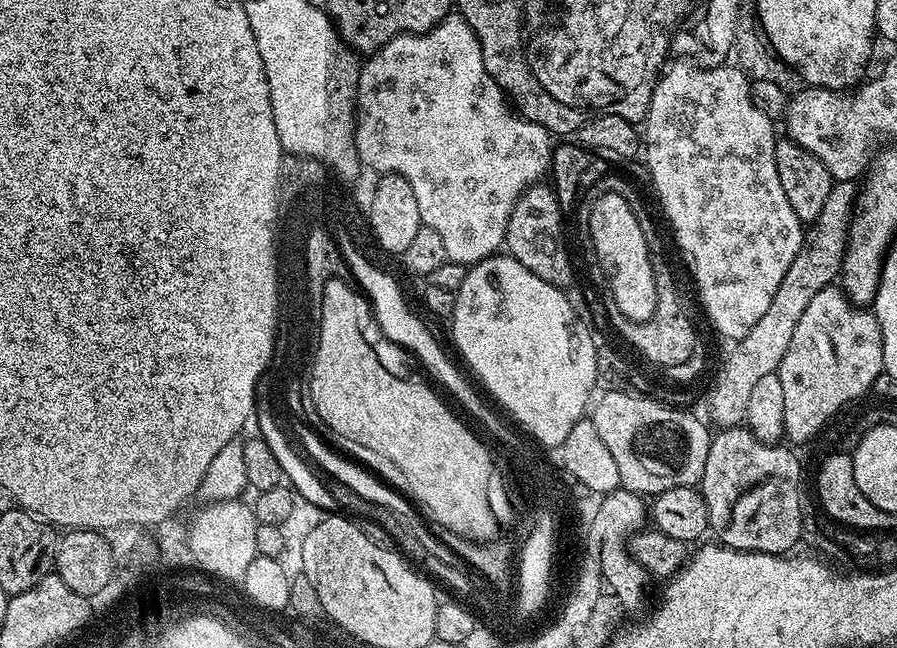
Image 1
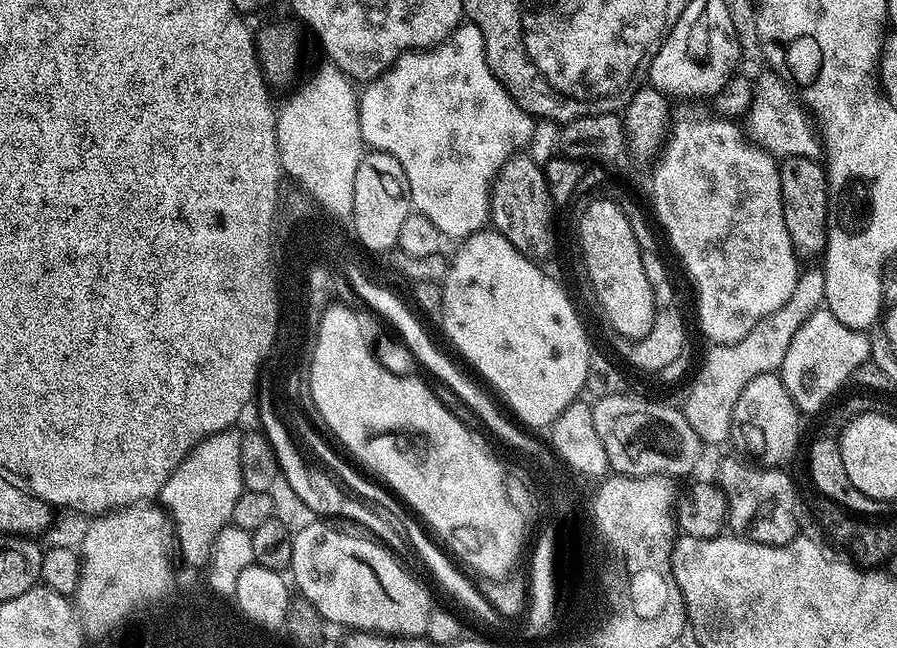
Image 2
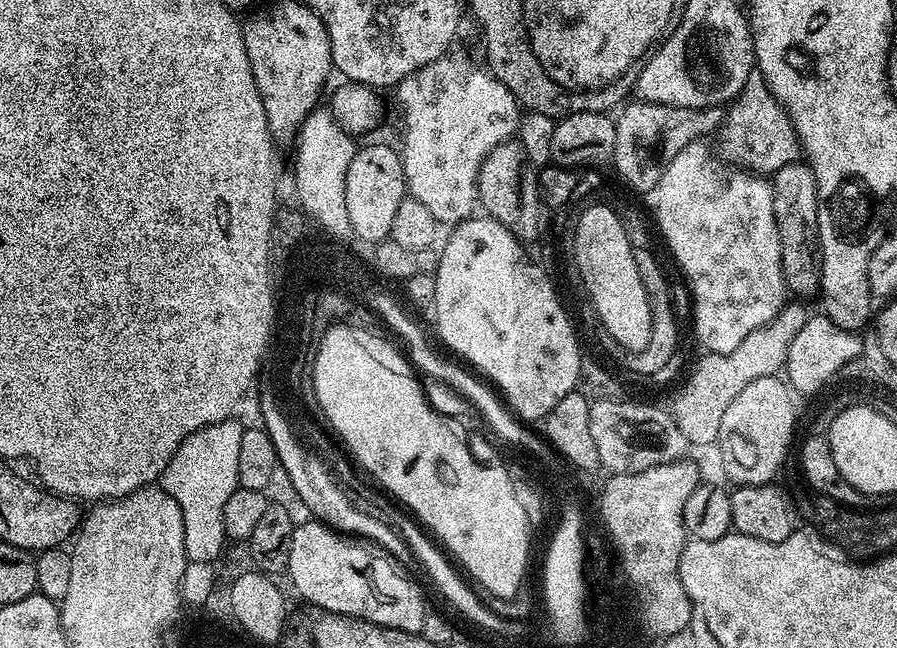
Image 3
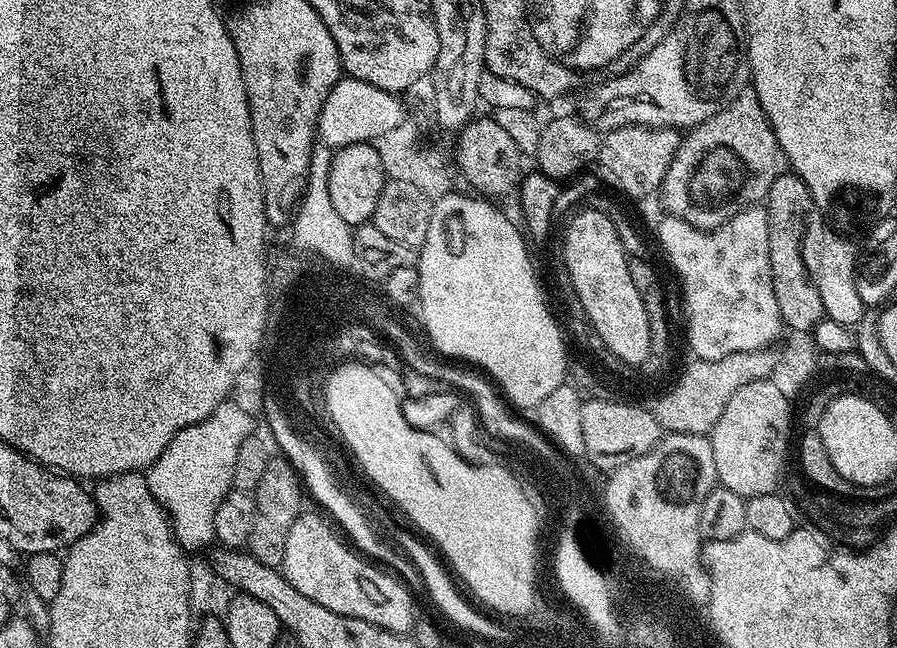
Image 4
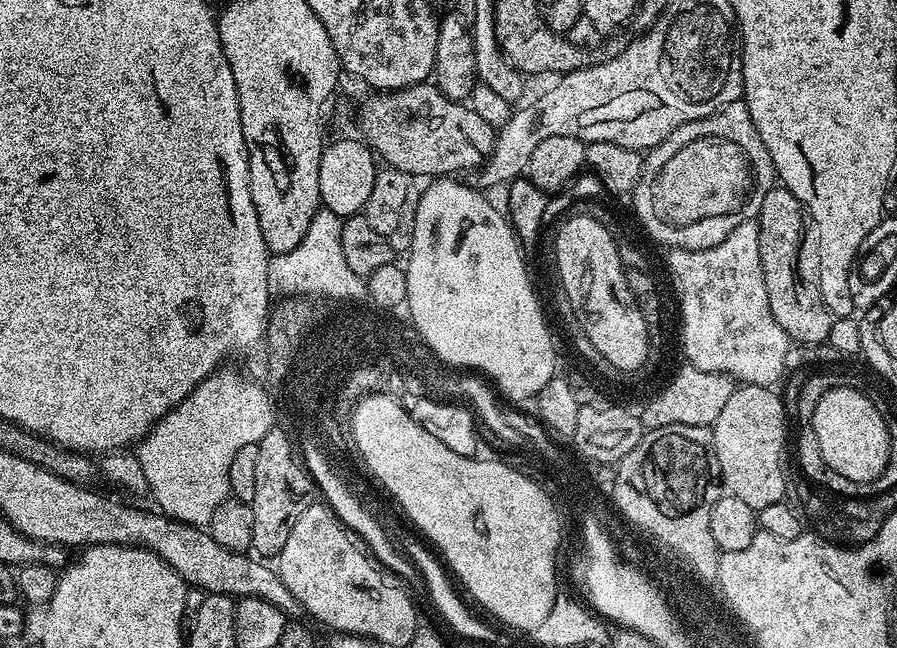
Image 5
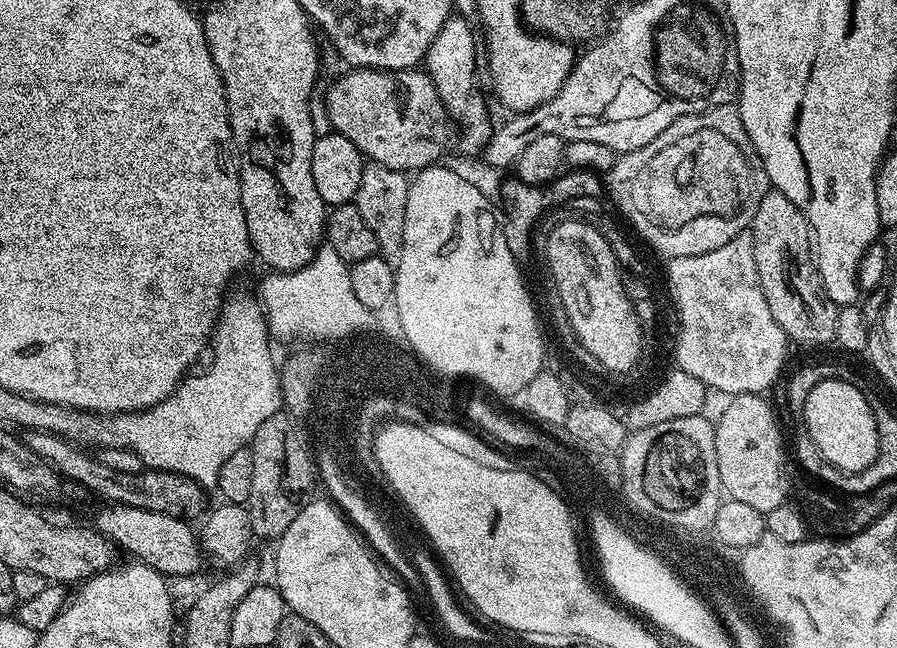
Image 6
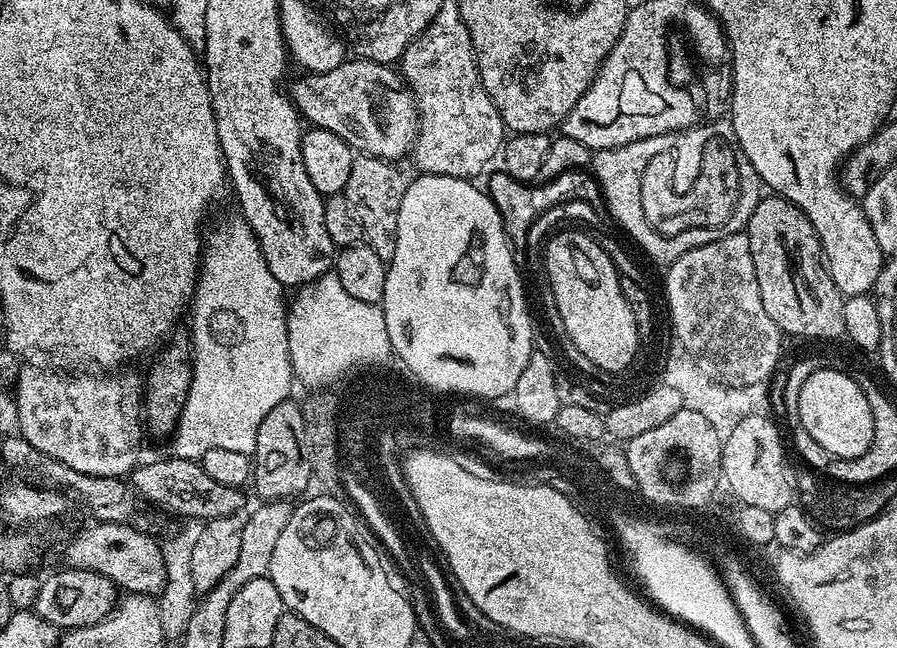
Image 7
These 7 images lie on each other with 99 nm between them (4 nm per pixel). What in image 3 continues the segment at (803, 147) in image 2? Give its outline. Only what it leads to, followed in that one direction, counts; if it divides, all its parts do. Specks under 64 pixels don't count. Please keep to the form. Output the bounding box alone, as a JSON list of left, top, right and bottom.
[718,70,802,178]

